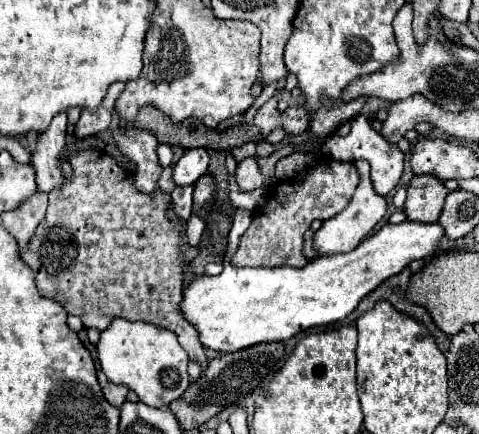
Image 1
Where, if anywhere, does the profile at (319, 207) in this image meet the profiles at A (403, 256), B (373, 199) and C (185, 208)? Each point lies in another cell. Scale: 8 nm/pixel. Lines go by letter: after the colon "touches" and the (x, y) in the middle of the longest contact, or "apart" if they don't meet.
A: touches (255, 266)
B: touches (350, 199)
C: apart

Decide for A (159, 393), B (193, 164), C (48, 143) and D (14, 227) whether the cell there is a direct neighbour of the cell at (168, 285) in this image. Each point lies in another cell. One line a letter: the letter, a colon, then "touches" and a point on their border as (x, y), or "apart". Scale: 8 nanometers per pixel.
A: touches (152, 323)
B: apart
C: touches (58, 187)
D: touches (38, 225)

